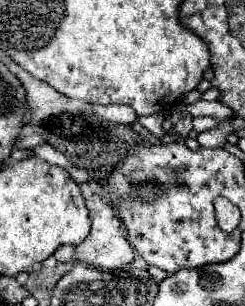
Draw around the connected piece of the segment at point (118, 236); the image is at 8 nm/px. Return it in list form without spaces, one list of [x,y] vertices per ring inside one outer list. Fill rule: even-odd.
[[[93,195],[87,201],[87,209],[89,209],[89,219],[91,219],[91,233],[89,233],[89,237],[83,243],[79,243],[79,245],[59,247],[53,253],[55,259],[59,263],[81,263],[81,265],[97,267],[97,269],[103,269],[103,271],[115,271],[115,269],[121,269],[123,265],[131,263],[135,253],[133,253],[131,245],[125,239],[123,225],[119,221],[119,217],[115,215],[115,211],[99,195]]]

